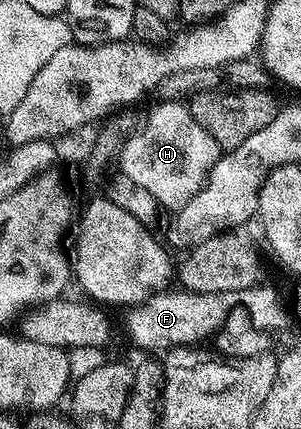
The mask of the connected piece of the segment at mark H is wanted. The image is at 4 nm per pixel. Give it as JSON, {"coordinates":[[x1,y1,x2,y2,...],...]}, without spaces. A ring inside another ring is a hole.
{"coordinates":[[164,99,123,144,117,158,118,168,137,187,141,187,164,210,185,207,207,181,209,171,219,162,221,150,217,139,193,119,182,100],[183,103,183,105,182,105]]}

